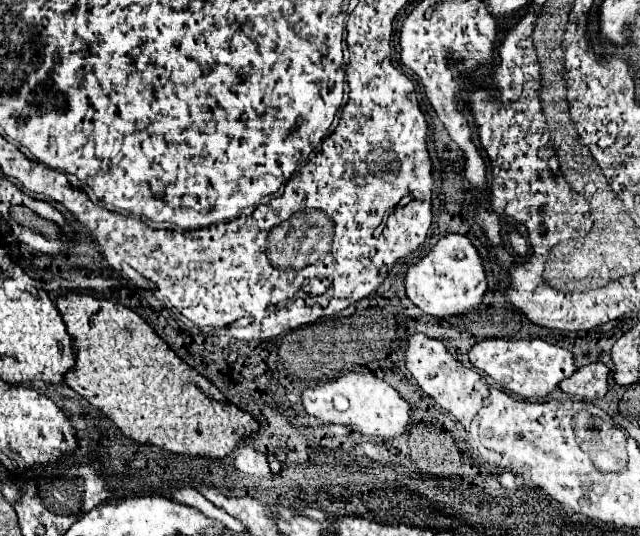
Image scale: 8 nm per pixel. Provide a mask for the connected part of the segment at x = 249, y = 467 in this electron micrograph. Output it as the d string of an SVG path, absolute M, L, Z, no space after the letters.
M239 444L237 446L235 468L241 470L243 474L249 474L249 476L269 476L271 474L265 454L255 450L249 444Z

